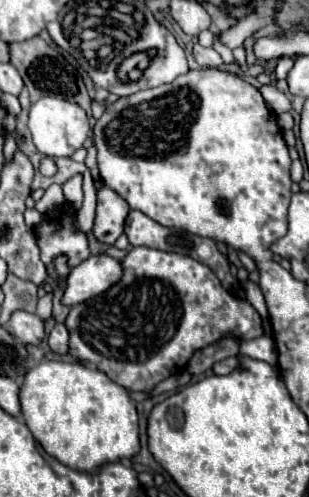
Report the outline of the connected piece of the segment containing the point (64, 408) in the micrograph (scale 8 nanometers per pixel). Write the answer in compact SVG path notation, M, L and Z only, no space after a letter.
M60 360L40 362L34 368L30 368L24 376L24 384L20 388L20 406L26 426L40 442L40 446L58 462L74 470L96 472L102 464L132 458L140 450L138 414L134 402L120 384L114 384L104 372L96 368L88 368L82 364L68 364Z

